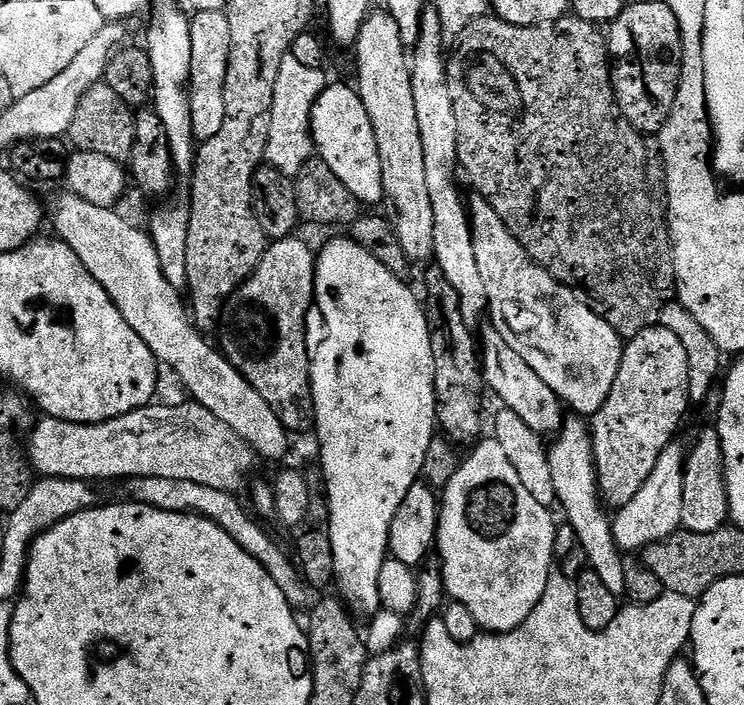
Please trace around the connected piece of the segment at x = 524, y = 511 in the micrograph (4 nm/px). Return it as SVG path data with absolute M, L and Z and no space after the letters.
M494 438L488 440L481 439L479 443L471 449L472 453L467 457L463 457L459 470L454 474L454 478L450 478L450 482L442 489L442 499L440 500L440 521L436 527L435 551L438 554L438 560L443 567L444 574L444 591L455 602L462 603L471 614L473 614L478 626L487 633L495 634L498 632L512 632L529 617L534 610L534 606L542 598L542 594L546 594L546 582L550 578L550 574L554 570L552 564L552 555L556 552L556 524L552 521L552 512L546 506L542 506L542 502L536 501L528 491L526 491L518 474L514 470L514 466L510 466L510 458L506 458L502 446L498 446L498 442Z

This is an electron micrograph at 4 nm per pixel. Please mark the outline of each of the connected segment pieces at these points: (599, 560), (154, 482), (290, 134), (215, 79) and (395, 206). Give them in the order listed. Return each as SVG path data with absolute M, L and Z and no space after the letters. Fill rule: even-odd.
M580 418L565 419L552 442L553 444L548 448L548 457L550 474L554 478L556 504L564 507L564 516L568 519L569 526L576 531L576 540L580 543L585 558L588 559L587 567L596 572L598 578L602 578L610 593L617 598L623 597L626 590L626 561L616 545L612 533L612 521L606 511L606 505L600 499L589 425Z
M136 478L131 481L130 487L132 487L133 494L136 495L133 497L141 504L149 504L151 508L166 510L167 512L188 512L191 516L204 516L210 522L222 526L222 530L226 530L226 534L230 534L230 538L234 538L234 542L238 542L238 546L242 546L242 550L246 550L246 554L250 554L250 558L254 558L254 562L258 562L262 566L262 570L266 570L266 574L270 574L270 578L274 578L274 583L278 586L278 590L282 590L282 595L285 596L286 602L290 602L293 612L304 614L313 607L313 589L308 581L301 576L299 567L293 562L289 553L287 556L264 533L264 528L258 524L260 522L257 520L257 517L247 507L244 509L240 505L239 499L241 497L239 495L227 492L226 490L213 490L210 486L198 486L198 482L182 482L178 478Z
M291 54L284 57L282 66L278 69L278 82L274 82L274 106L270 114L270 134L264 159L284 176L295 178L304 163L313 159L312 110L314 102L330 83L330 77L326 73L324 68L302 66L302 62L298 62L298 58Z
M206 10L205 12L195 13L191 17L192 25L190 26L190 78L188 79L188 101L190 102L190 126L192 127L193 141L203 142L214 138L218 130L222 130L222 121L226 119L226 66L230 62L230 22L228 21L227 11L219 12L218 10Z
M383 10L369 12L368 17L362 22L362 30L356 39L354 55L356 55L356 81L354 81L354 87L359 92L362 102L366 106L366 114L370 114L370 126L374 126L374 138L378 142L378 158L382 158L382 184L384 186L382 204L383 207L388 207L386 218L392 223L392 229L398 234L398 242L402 242L402 250L406 254L408 261L431 261L433 259L432 251L434 250L434 210L430 207L430 194L426 191L426 158L422 154L422 134L418 130L418 113L414 110L414 86L412 85L412 74L410 71L410 56L406 51L406 45L402 42L396 19Z

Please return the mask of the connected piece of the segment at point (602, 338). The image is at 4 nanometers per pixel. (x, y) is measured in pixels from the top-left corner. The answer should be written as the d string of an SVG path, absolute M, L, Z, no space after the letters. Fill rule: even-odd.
M476 194L473 200L467 201L466 207L472 225L472 242L474 258L478 262L478 274L482 274L482 286L486 286L488 299L487 311L492 312L491 327L506 338L514 354L526 361L526 366L554 390L554 394L569 409L572 408L577 417L591 418L598 410L602 410L602 402L610 398L610 389L614 386L614 378L618 378L618 366L622 366L622 354L625 341L610 326L610 322L602 319L587 299L581 298L573 289L560 284L542 266L538 266L528 256L528 251L514 238L512 231L498 218L494 206L486 202L484 197Z

